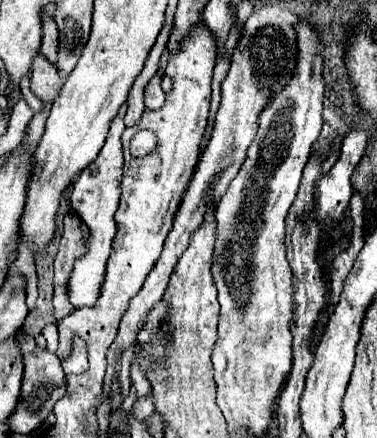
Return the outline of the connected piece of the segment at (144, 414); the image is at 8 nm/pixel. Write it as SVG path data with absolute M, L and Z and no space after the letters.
M147 396L145 400L141 400L141 404L135 404L133 412L137 412L137 416L141 416L141 420L153 416L153 400L151 400L151 396Z

